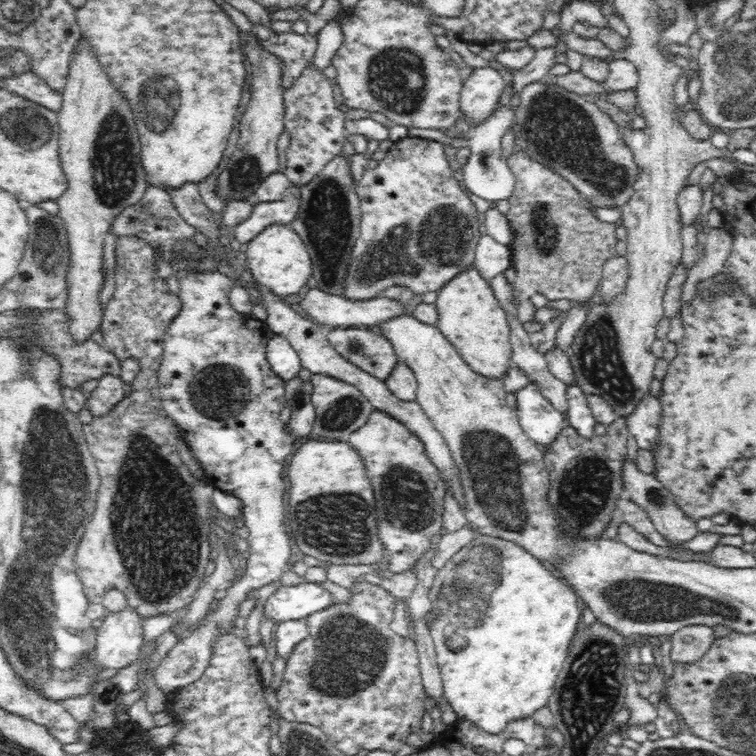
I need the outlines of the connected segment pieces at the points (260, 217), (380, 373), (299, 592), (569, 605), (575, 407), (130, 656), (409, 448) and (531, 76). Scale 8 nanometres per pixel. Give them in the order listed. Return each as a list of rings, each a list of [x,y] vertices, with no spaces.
[[[292,183],[282,200],[270,204],[258,202],[253,208],[252,214],[233,228],[236,240],[245,246],[267,225],[288,225],[289,222],[292,222],[296,218],[301,204],[299,188],[300,186]]]
[[[348,327],[332,329],[327,339],[342,357],[378,380],[385,381],[397,366],[393,344],[384,335]]]
[[[316,584],[281,586],[263,604],[265,618],[274,622],[286,620],[311,620],[318,611],[332,606],[330,594]]]
[[[481,535],[448,559],[442,568],[437,569],[437,576],[429,598],[432,606],[431,612],[436,615],[436,618],[428,624],[429,633],[436,648],[436,662],[443,680],[444,700],[450,704],[451,711],[456,712],[459,720],[474,722],[474,725],[485,730],[486,733],[496,734],[502,733],[512,720],[517,720],[516,718],[519,717],[532,717],[534,712],[547,706],[550,695],[553,694],[557,676],[562,670],[562,662],[567,659],[570,638],[572,634],[576,634],[576,625],[580,622],[580,608],[578,608],[580,598],[571,586],[566,586],[566,582],[558,578],[544,562],[520,543]]]
[[[576,383],[567,386],[568,408],[566,417],[568,424],[577,429],[577,432],[580,432],[582,436],[592,436],[597,420],[590,410],[585,396],[586,393]]]
[[[128,606],[120,609],[118,612],[109,612],[103,618],[103,622],[97,628],[97,646],[94,653],[94,659],[98,661],[98,665],[110,670],[110,668],[121,669],[127,664],[139,659],[138,653],[143,652],[144,644],[146,644],[146,636],[144,635],[144,618],[134,609]]]
[[[382,409],[370,413],[366,424],[350,435],[349,444],[366,464],[370,482],[374,484],[374,498],[378,504],[376,521],[381,540],[388,549],[384,560],[392,573],[411,570],[428,552],[432,536],[443,528],[446,484],[429,457],[425,442],[410,431],[404,421]]]
[[[563,44],[555,48],[540,48],[540,50],[537,50],[534,58],[524,68],[516,69],[511,88],[520,92],[523,86],[526,86],[530,81],[547,77],[551,65],[562,59],[564,51],[567,51],[567,49]]]

